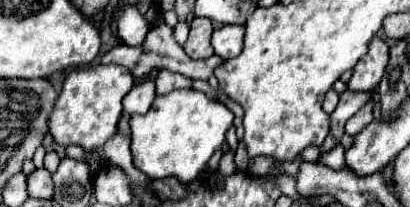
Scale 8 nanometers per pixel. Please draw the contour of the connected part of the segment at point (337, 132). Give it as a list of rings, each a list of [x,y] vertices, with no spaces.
[[[343,92],[339,106],[331,114],[331,136],[341,140],[345,134],[345,122],[373,96],[373,92]]]

